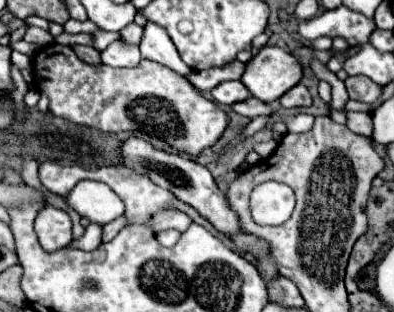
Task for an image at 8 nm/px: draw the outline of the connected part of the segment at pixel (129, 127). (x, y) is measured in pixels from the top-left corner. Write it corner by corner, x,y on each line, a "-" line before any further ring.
51,43
33,59
35,85
47,93
49,111
55,117
87,125
103,133
139,131
167,141
179,153
203,153
225,133
229,117
213,101
205,99
187,79
173,69
143,59
137,67
113,69
89,65
71,47

